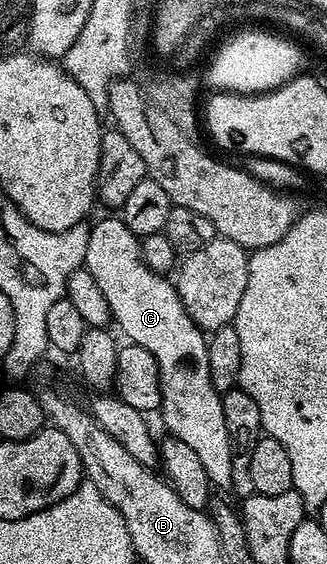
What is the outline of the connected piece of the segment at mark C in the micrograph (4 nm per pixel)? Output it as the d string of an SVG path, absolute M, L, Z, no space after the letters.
M119 217L101 219L89 227L83 267L91 273L91 277L95 277L95 285L103 289L112 322L121 326L126 340L147 349L147 353L155 357L161 386L159 416L161 415L166 429L169 430L166 432L172 438L184 441L198 455L199 462L203 464L203 469L207 469L207 477L214 488L232 488L231 465L235 452L223 417L222 392L217 391L215 385L211 385L211 369L207 366L207 335L195 325L195 321L191 321L187 309L183 309L183 301L177 296L176 286L166 276L155 273L146 265L141 256L141 239L133 235Z

